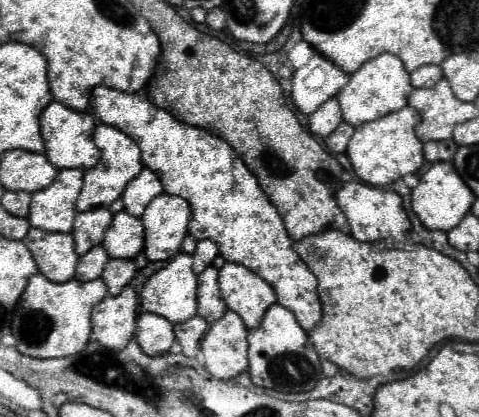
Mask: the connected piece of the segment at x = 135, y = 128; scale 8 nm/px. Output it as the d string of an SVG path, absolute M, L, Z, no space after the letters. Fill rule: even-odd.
M97 85L91 91L89 109L99 117L99 121L121 129L139 145L143 165L157 171L167 193L175 193L189 201L193 209L189 235L195 239L213 239L227 261L241 263L263 277L269 285L273 283L277 301L295 313L305 331L315 329L321 321L317 277L293 251L293 239L287 235L275 205L227 141L201 127L175 119L165 109L153 105L143 93L115 91Z

